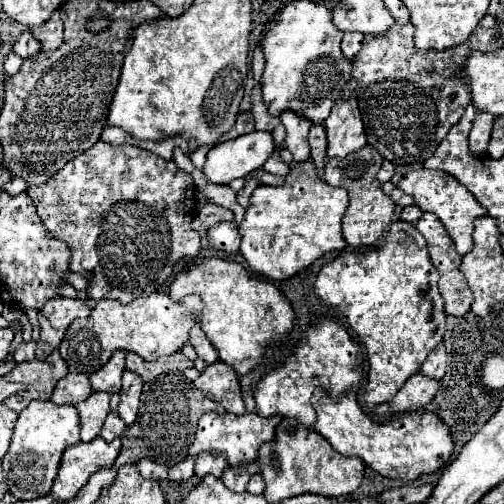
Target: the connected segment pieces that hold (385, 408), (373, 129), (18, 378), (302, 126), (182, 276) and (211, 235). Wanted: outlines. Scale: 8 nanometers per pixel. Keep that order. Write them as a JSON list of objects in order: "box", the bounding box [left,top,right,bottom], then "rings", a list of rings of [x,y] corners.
[{"box":[375,373,439,415],"rings":[[[415,373],[413,377],[407,379],[407,383],[399,389],[399,393],[389,403],[377,405],[375,411],[379,415],[389,415],[389,413],[403,413],[403,411],[421,409],[421,407],[425,407],[427,403],[433,401],[437,389],[439,389],[437,379]]]},{"box":[351,15,503,165],"rings":[[[491,15],[479,21],[475,33],[465,43],[443,51],[417,49],[413,45],[411,23],[395,23],[381,35],[365,35],[361,51],[353,57],[351,75],[357,79],[357,101],[367,143],[395,165],[423,165],[471,101],[467,83],[457,79],[457,71],[467,61],[467,55],[471,51],[497,51],[501,47],[503,41]]]},{"box":[5,349,69,413],"rings":[[[57,349],[45,361],[33,359],[33,361],[19,363],[5,379],[25,385],[25,391],[11,395],[9,401],[5,401],[5,405],[15,413],[21,413],[27,407],[27,403],[31,403],[33,399],[47,401],[51,397],[57,381],[63,379],[67,375],[67,371],[69,371],[69,367]]]},{"box":[279,111,311,161],"rings":[[[283,111],[279,115],[281,123],[287,129],[287,137],[285,137],[285,145],[291,151],[295,161],[305,161],[309,159],[309,145],[307,145],[307,133],[311,127],[311,121],[307,121],[307,117],[299,117],[299,113],[291,113],[291,111]]]},{"box":[169,257,295,375],"rings":[[[205,257],[189,269],[177,273],[169,287],[169,297],[179,303],[191,293],[199,295],[205,303],[199,323],[205,335],[213,341],[219,359],[233,367],[239,375],[261,365],[267,345],[287,337],[295,323],[295,313],[287,297],[275,285],[251,277],[251,273],[235,261]]]},{"box":[207,221,241,253],"rings":[[[235,221],[213,225],[207,231],[207,239],[213,249],[225,251],[225,253],[237,253],[239,245],[241,245],[241,233],[239,233],[239,227]]]}]

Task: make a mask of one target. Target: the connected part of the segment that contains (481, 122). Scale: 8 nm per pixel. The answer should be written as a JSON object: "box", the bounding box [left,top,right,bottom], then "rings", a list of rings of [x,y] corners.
{"box":[469,113,495,157],"rings":[[[477,113],[473,121],[473,129],[469,133],[469,151],[477,157],[487,155],[487,143],[491,139],[491,127],[495,117],[489,113]]]}

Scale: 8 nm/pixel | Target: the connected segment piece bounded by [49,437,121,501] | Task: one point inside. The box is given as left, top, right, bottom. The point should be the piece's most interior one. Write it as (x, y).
(80, 462)

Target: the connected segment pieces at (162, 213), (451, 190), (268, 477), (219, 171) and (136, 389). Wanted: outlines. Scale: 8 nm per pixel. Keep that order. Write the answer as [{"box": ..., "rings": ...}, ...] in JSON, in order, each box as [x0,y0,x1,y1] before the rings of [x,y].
[{"box":[27,141,201,305],"rings":[[[97,141],[91,149],[75,157],[75,161],[69,161],[53,179],[39,187],[29,187],[27,195],[35,203],[47,233],[61,239],[71,249],[69,271],[79,275],[91,273],[85,291],[87,297],[97,301],[113,299],[125,305],[161,289],[175,265],[183,257],[195,257],[201,247],[199,233],[191,229],[197,211],[195,183],[191,175],[181,171],[175,161],[165,161],[139,147]]]},{"box":[397,169,487,255],"rings":[[[417,169],[417,171],[411,171],[407,173],[399,183],[397,187],[411,195],[415,199],[415,205],[421,209],[421,211],[429,211],[433,215],[437,215],[437,219],[443,223],[443,227],[447,229],[449,237],[453,239],[453,245],[457,249],[459,255],[465,255],[471,251],[473,247],[473,221],[477,217],[485,217],[487,211],[475,201],[475,197],[465,189],[465,185],[461,185],[455,177],[451,177],[449,173],[443,173],[443,171],[429,171],[429,169]]]},{"box":[257,419,365,503],"rings":[[[283,419],[275,429],[275,441],[265,443],[259,451],[257,463],[261,465],[261,475],[265,479],[265,497],[269,503],[277,503],[287,497],[315,493],[325,497],[345,497],[353,493],[363,481],[365,463],[359,457],[343,457],[319,433],[313,429]]]},{"box":[203,131,275,185],"rings":[[[253,131],[249,135],[243,135],[239,139],[233,139],[233,141],[225,141],[217,147],[213,147],[209,153],[207,153],[207,161],[203,165],[203,175],[209,183],[215,183],[215,185],[227,185],[231,183],[233,179],[239,179],[239,177],[247,177],[251,171],[255,169],[261,169],[263,163],[271,157],[275,149],[275,143],[273,143],[273,137],[271,133],[261,133],[261,131]]]},{"box":[119,371,143,425],"rings":[[[125,371],[123,373],[123,387],[121,387],[121,403],[119,403],[119,417],[131,425],[137,419],[137,409],[139,409],[139,397],[141,397],[141,387],[143,379],[137,373]]]}]

